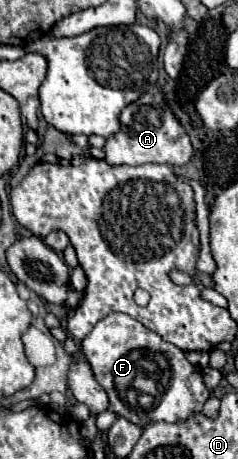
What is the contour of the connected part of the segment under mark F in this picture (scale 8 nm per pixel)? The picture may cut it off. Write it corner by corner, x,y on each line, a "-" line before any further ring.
113,313
101,319
81,341
81,351
91,365
93,377
109,395
109,409
137,425
147,427
155,421
175,423
187,419
199,413
209,399
201,369
193,367
179,347
163,341
129,315

